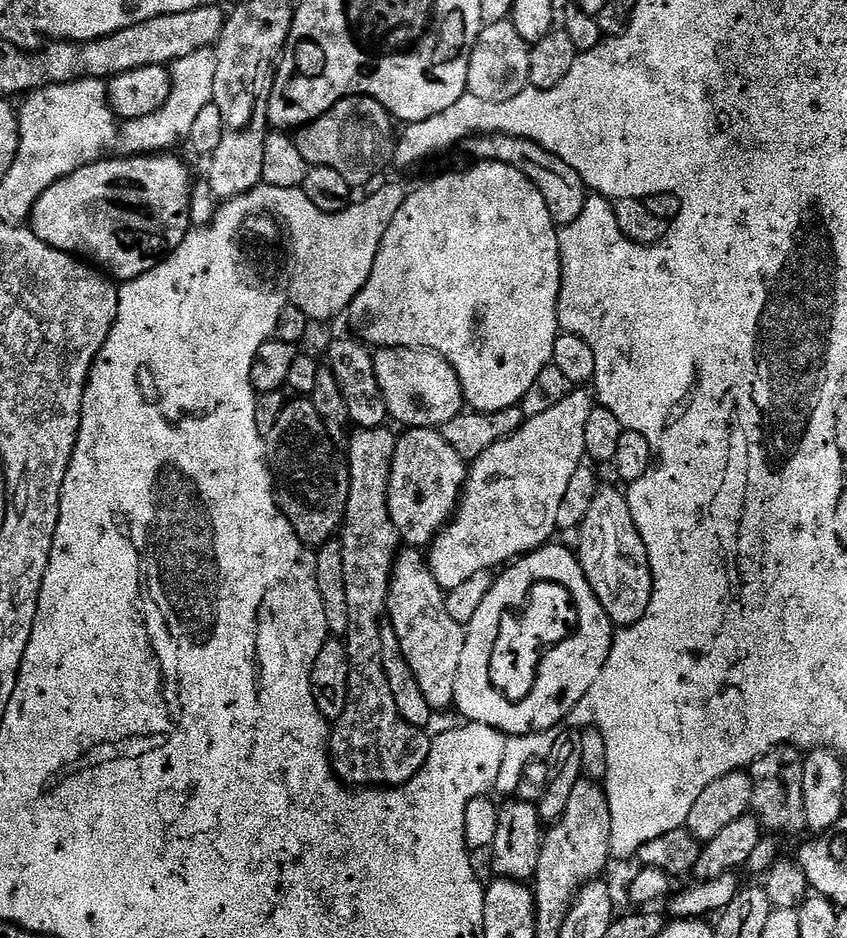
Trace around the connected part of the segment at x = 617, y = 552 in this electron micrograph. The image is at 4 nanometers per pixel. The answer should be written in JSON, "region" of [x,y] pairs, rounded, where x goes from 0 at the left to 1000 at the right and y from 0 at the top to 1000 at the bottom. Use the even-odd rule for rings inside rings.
{"region":[[[713,518],[702,527],[692,544],[680,581],[681,596],[704,634],[723,631],[723,627],[756,627],[756,623],[760,623],[760,606],[766,603],[766,595],[756,601],[756,606],[751,606],[751,593],[737,593],[737,584],[732,584],[732,559],[751,563],[740,530],[733,521]],[[718,601],[727,601],[727,606],[718,606]],[[708,618],[718,618],[718,623],[708,623]]]}

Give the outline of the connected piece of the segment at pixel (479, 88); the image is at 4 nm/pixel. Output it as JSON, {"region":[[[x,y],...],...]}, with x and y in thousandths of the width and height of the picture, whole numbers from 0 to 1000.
{"region":[[[573,25],[553,59],[551,101],[564,107],[587,109],[613,102],[626,90],[623,79],[627,61],[625,44],[617,43],[603,25]]]}

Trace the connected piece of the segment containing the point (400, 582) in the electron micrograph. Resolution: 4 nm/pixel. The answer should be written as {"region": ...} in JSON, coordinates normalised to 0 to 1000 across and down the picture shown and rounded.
{"region":[[[478,583],[468,590],[468,602],[463,606],[463,627],[458,631],[457,651],[463,657],[463,670],[468,673],[468,682],[472,686],[472,695],[482,707],[482,712],[492,721],[492,729],[501,746],[510,755],[530,755],[536,751],[536,727],[541,719],[541,710],[545,706],[545,693],[550,670],[542,665],[529,654],[529,644],[524,641],[525,628],[512,616],[512,612],[505,606],[502,590],[495,584]]]}

